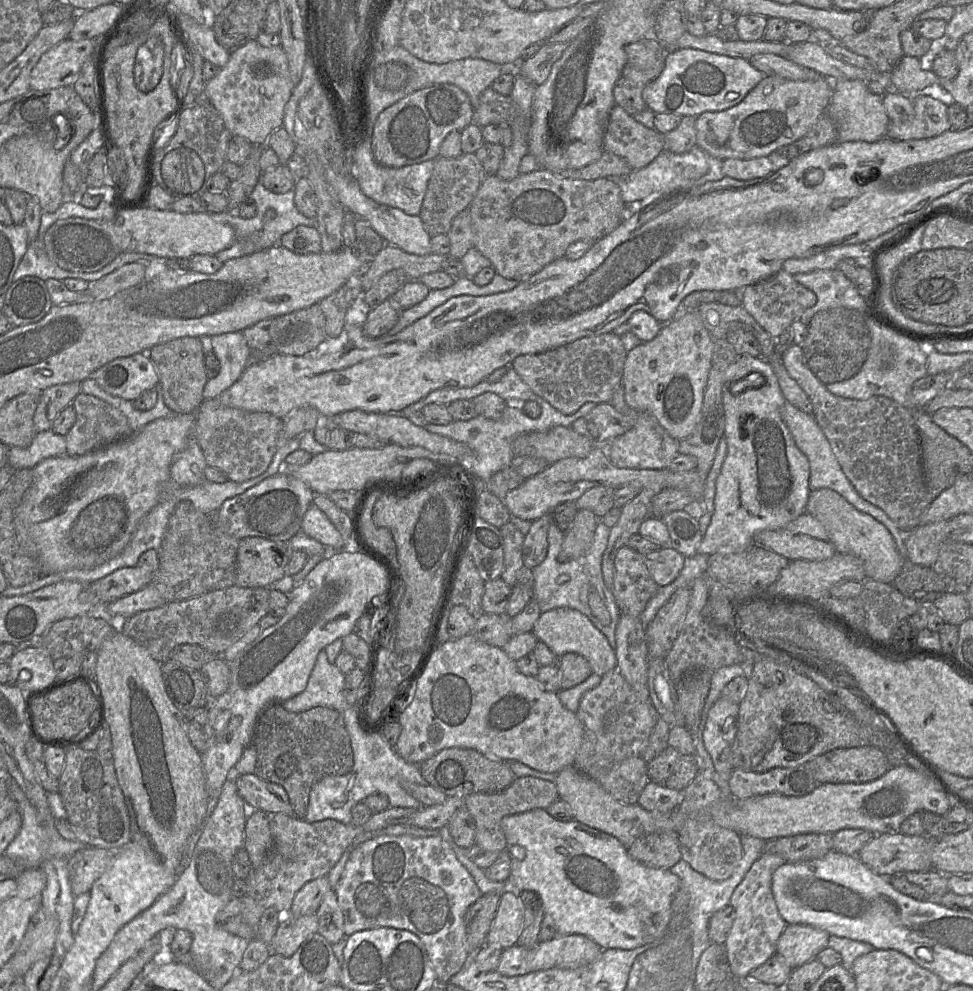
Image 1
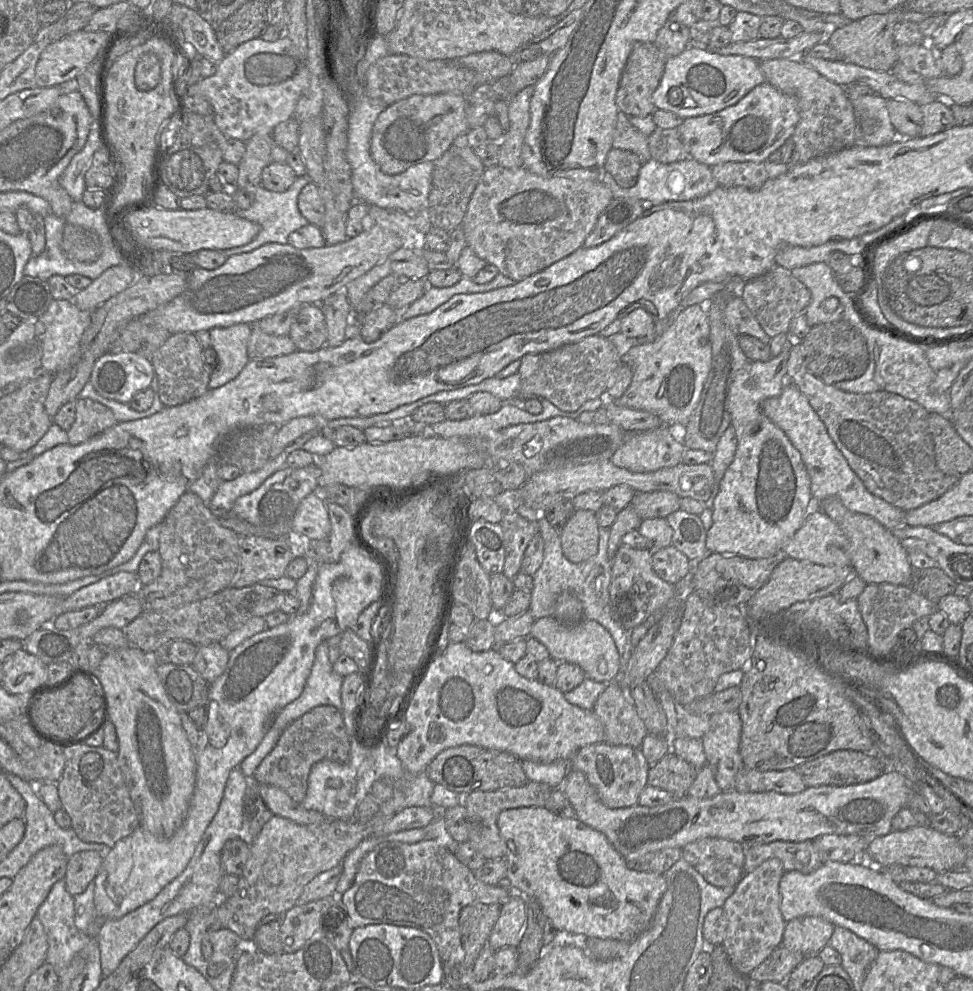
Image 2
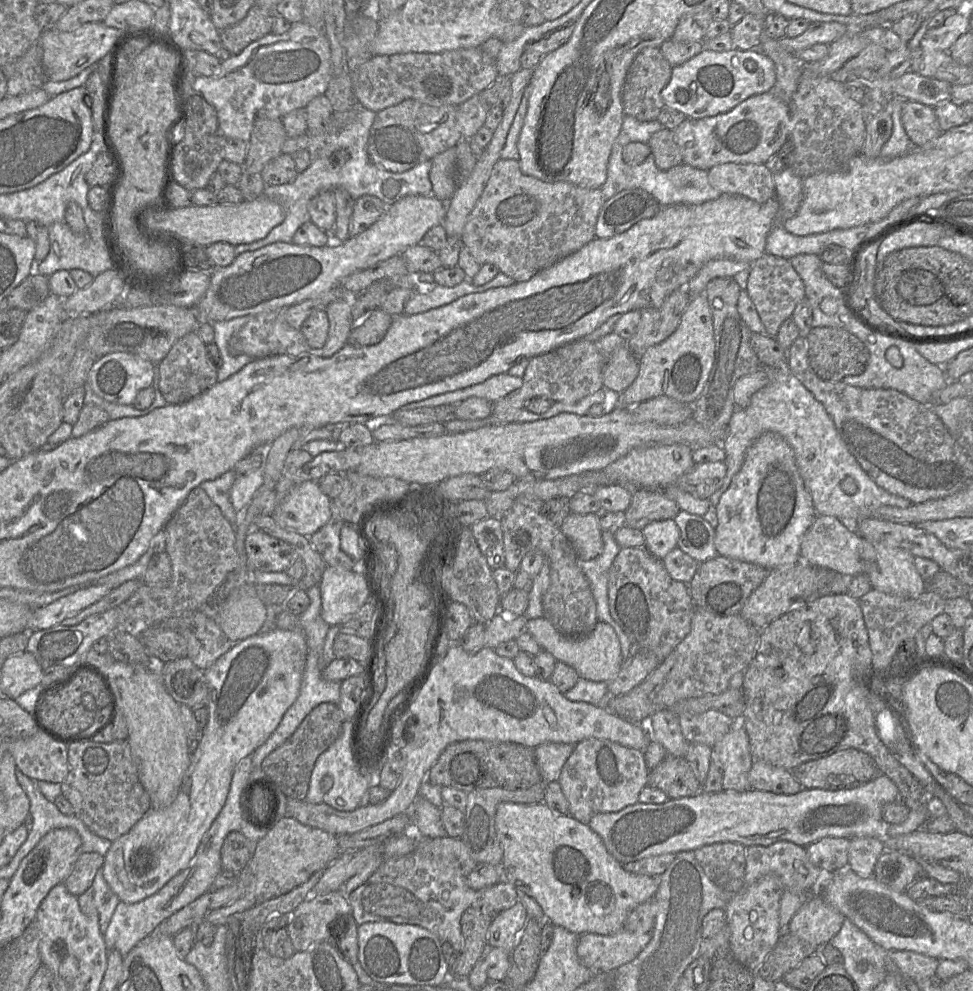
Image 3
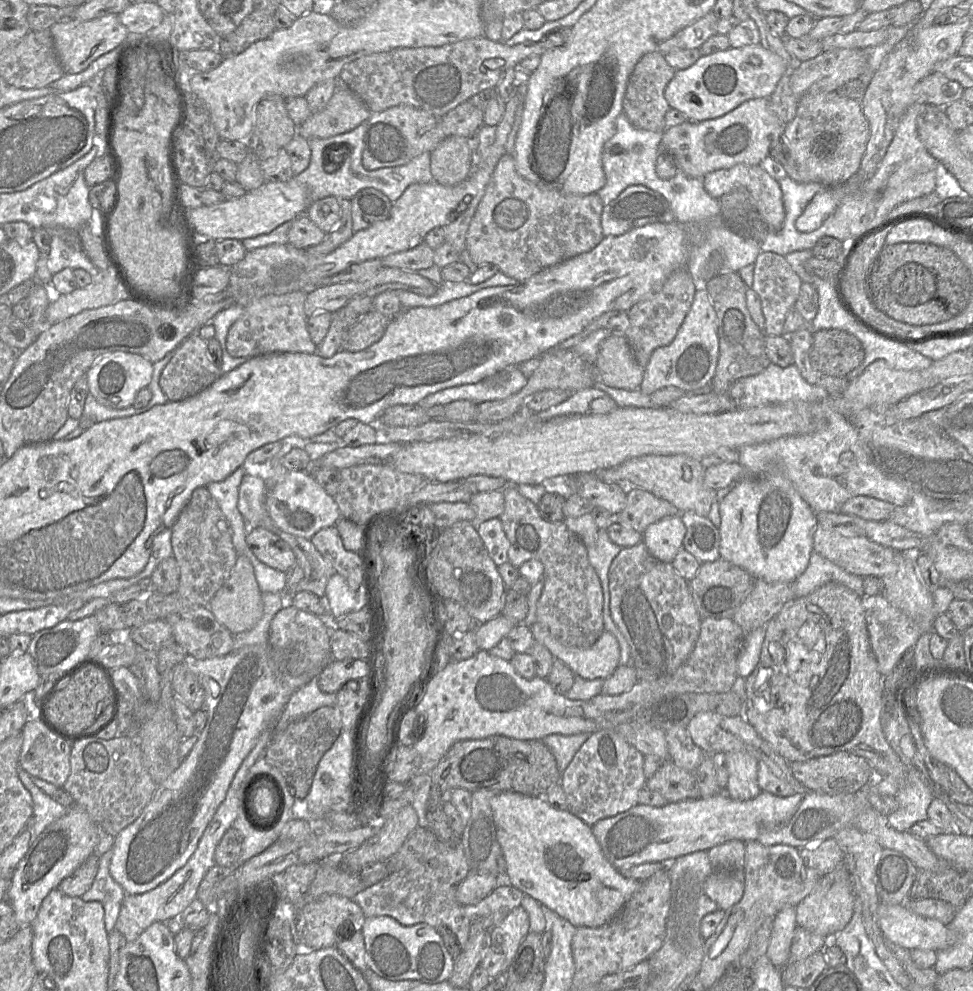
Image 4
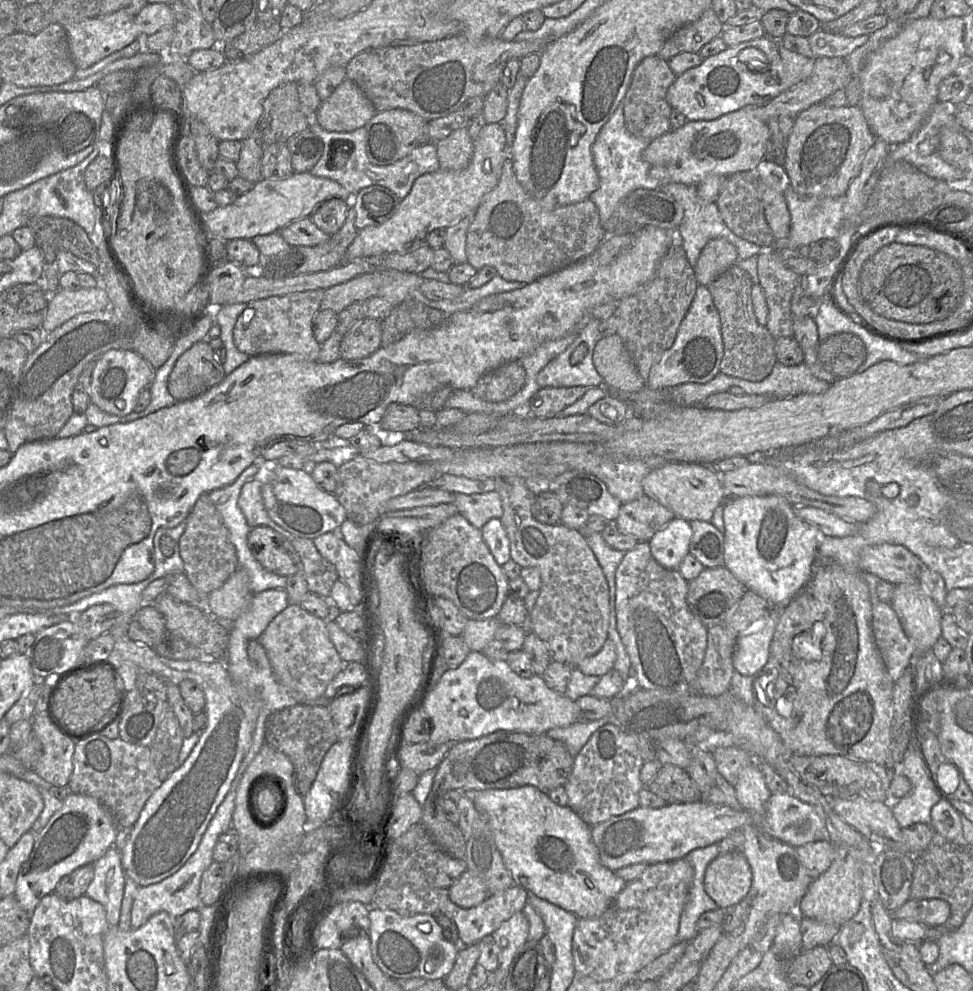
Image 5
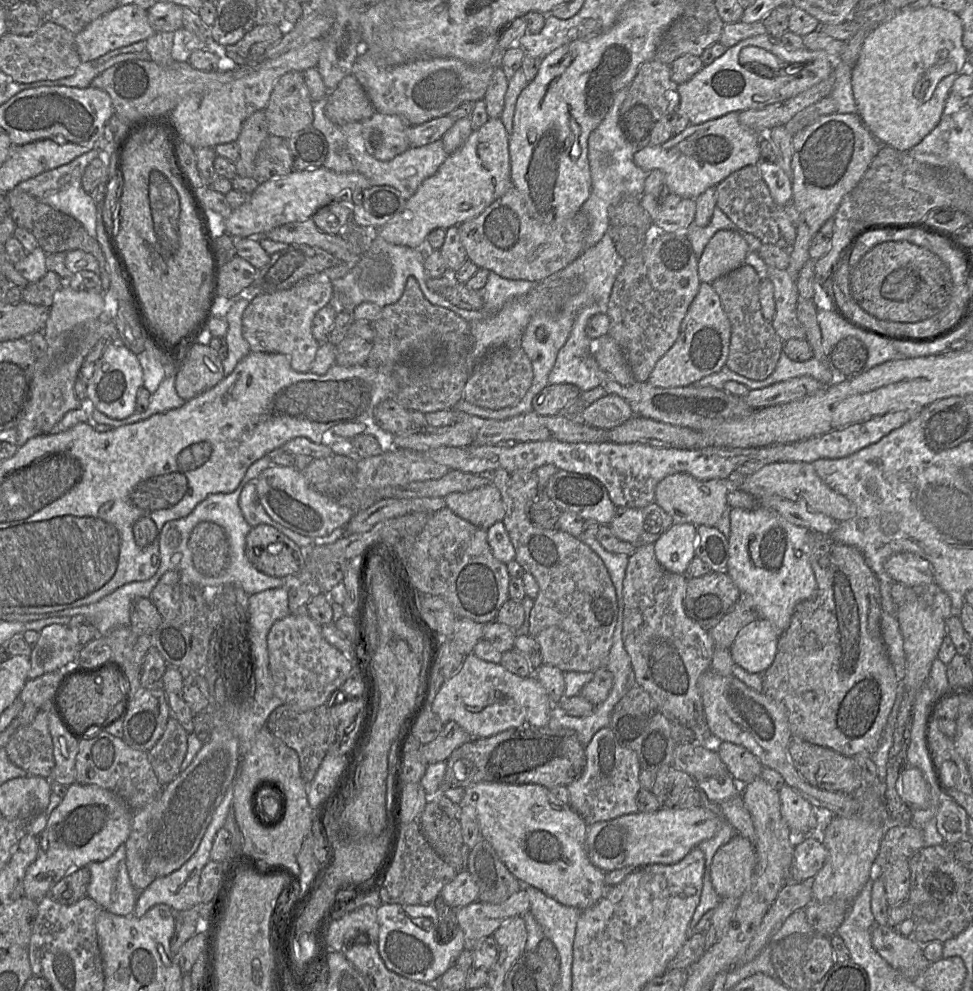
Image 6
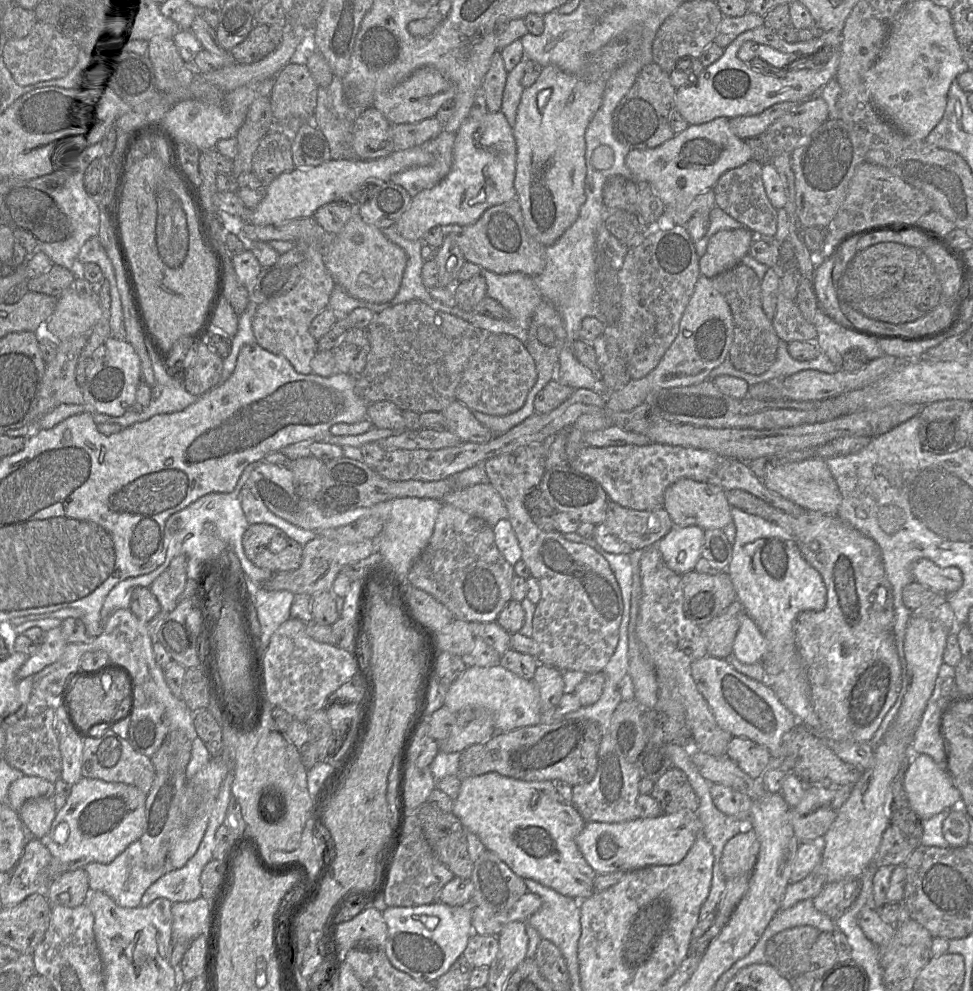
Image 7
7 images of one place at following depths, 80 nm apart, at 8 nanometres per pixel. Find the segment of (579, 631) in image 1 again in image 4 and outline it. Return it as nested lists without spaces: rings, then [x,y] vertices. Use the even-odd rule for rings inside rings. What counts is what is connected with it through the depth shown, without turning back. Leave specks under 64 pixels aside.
[[[535,622],[530,630],[535,642],[545,646],[555,659],[566,664],[572,672],[587,680],[606,679],[619,667],[620,648],[615,636],[604,630],[589,648],[568,647],[558,642],[547,627]]]

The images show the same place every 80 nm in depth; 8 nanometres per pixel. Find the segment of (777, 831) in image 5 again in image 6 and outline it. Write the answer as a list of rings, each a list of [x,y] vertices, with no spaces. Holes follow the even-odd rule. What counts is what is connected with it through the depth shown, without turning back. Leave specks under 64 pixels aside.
[[[784,785],[779,790],[781,813],[786,821],[794,845],[806,839],[817,826],[816,809],[796,790]]]

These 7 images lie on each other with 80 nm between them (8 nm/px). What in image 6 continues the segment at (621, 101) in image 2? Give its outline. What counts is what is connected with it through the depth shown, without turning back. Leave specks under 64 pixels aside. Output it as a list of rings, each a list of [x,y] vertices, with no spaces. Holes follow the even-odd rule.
[[[654,58],[639,67],[628,87],[618,117],[618,125],[625,139],[637,150],[663,144],[674,135],[670,119],[679,106],[677,87],[671,79],[670,65]]]

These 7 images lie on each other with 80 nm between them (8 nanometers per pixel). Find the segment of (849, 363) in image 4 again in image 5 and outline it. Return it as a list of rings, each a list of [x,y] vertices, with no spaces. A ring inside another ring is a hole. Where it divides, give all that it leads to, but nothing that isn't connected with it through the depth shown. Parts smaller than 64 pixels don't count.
[[[834,334],[819,341],[817,358],[838,379],[855,374],[866,359],[863,341],[854,334]]]

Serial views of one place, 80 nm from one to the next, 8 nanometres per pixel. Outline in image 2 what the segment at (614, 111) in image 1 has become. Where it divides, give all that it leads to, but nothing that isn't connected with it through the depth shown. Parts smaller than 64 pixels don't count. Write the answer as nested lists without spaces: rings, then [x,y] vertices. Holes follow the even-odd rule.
[[[620,110],[617,114],[613,148],[629,150],[635,153],[641,163],[645,163],[652,158],[648,145],[648,137],[633,126],[629,121],[629,117]]]

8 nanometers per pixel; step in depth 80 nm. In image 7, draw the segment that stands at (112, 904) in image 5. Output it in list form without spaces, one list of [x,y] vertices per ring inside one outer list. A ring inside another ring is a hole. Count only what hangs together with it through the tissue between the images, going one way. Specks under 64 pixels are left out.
[[[139,840],[131,843],[122,853],[108,864],[89,863],[84,867],[88,875],[89,888],[107,894],[113,901],[124,908],[140,906],[145,891],[160,877],[174,870],[166,856],[165,864],[160,868],[147,868],[144,862],[144,852]]]

